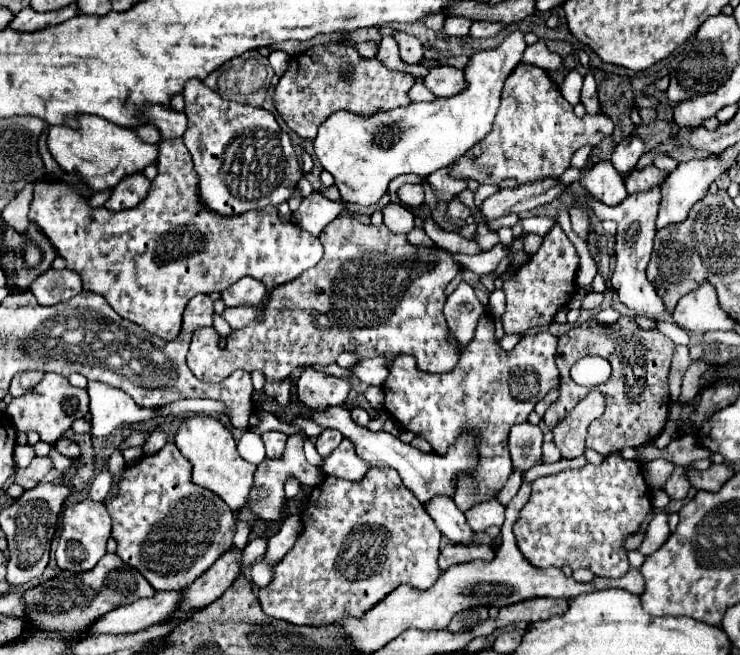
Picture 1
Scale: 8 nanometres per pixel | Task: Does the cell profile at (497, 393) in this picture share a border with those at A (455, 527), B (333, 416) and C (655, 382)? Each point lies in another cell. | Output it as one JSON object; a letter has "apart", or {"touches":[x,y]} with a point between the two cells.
{"A":{"touches":[456,506]},"B":{"touches":[450,446]},"C":{"touches":[556,364]}}

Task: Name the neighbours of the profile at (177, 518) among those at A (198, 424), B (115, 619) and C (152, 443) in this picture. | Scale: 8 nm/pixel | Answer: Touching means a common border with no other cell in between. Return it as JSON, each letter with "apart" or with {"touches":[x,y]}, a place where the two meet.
{"A":{"touches":[195,483]},"B":{"touches":[168,590]},"C":{"touches":[156,452]}}

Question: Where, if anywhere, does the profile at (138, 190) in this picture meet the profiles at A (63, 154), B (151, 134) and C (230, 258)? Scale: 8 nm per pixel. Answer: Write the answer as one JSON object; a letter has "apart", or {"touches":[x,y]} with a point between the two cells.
{"A":{"touches":[127,177]},"B":"apart","C":{"touches":[130,208]}}

